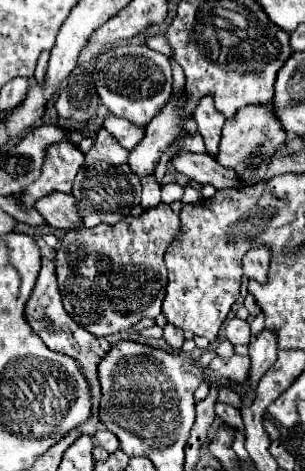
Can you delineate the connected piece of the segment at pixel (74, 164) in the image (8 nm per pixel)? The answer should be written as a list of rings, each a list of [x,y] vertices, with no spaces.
[[[56,144],[48,148],[44,170],[40,180],[36,180],[24,194],[18,194],[22,206],[32,208],[34,202],[50,192],[70,192],[74,176],[84,162],[84,154],[72,144]]]

